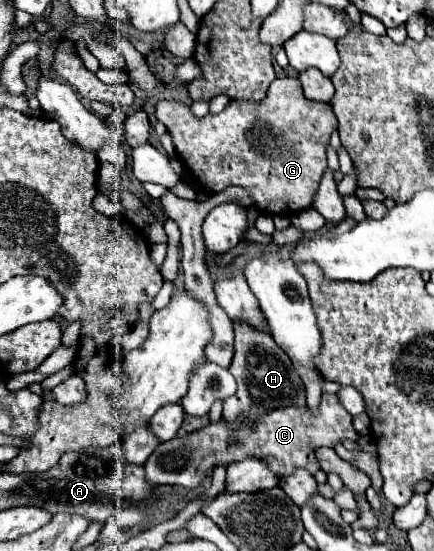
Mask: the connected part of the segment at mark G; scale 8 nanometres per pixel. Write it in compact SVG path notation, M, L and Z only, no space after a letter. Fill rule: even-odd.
M293 77L275 79L263 101L231 101L217 115L209 113L205 117L195 117L191 107L181 101L159 101L155 105L155 115L167 127L183 167L199 191L213 195L231 185L243 187L251 195L255 207L269 215L295 215L297 211L311 207L323 171L327 169L325 147L337 127L331 105L309 101L301 91L299 81Z

